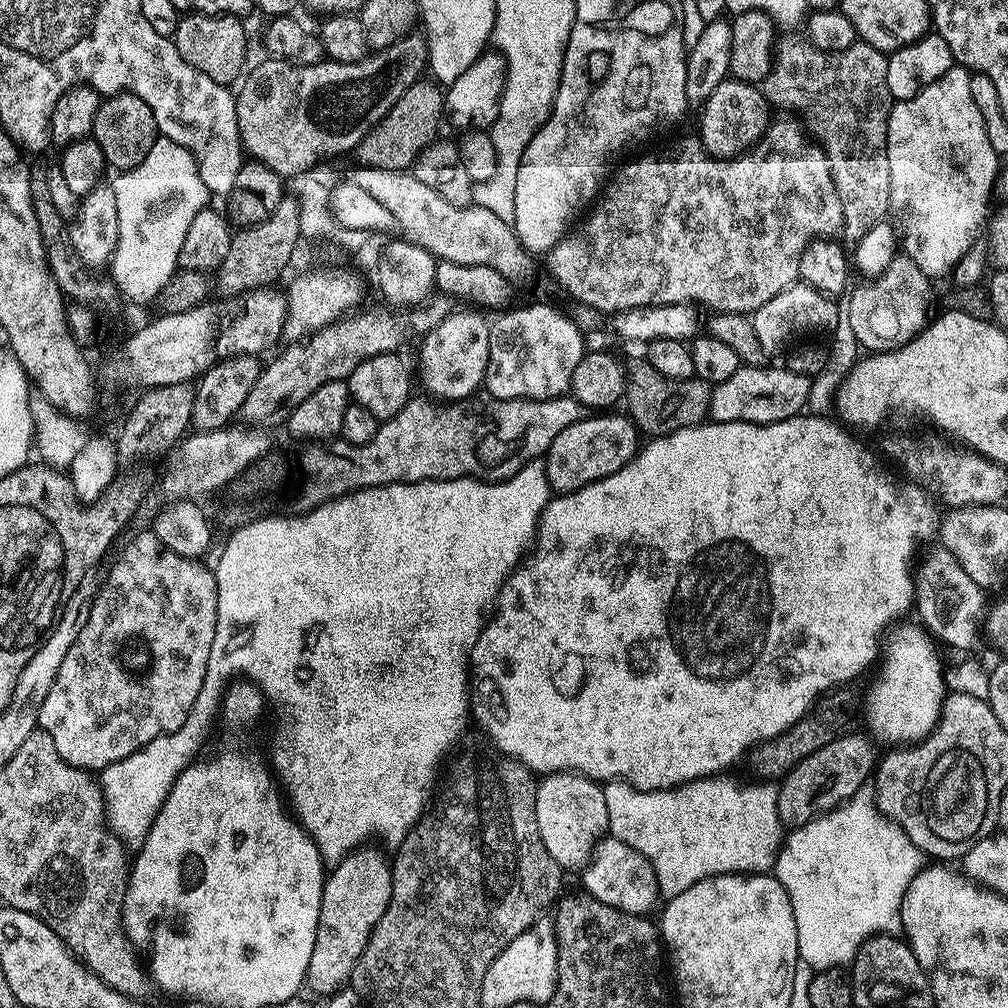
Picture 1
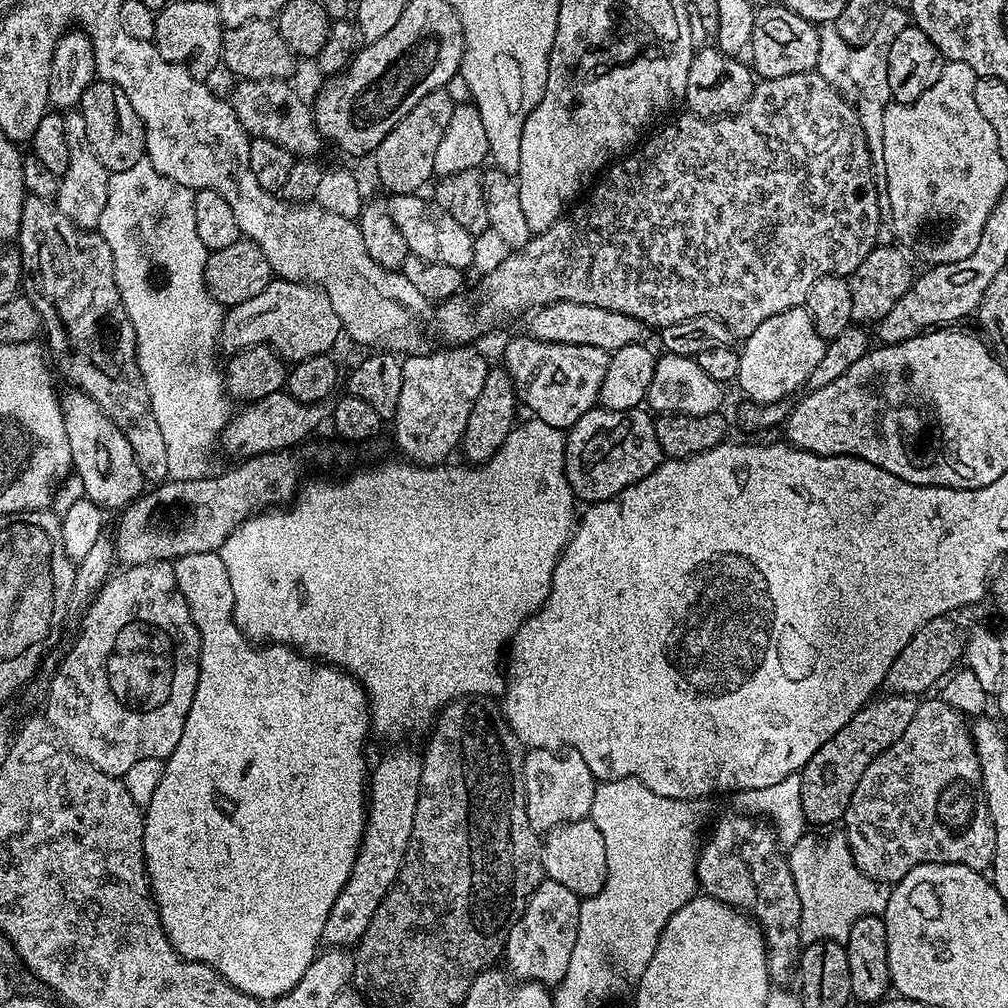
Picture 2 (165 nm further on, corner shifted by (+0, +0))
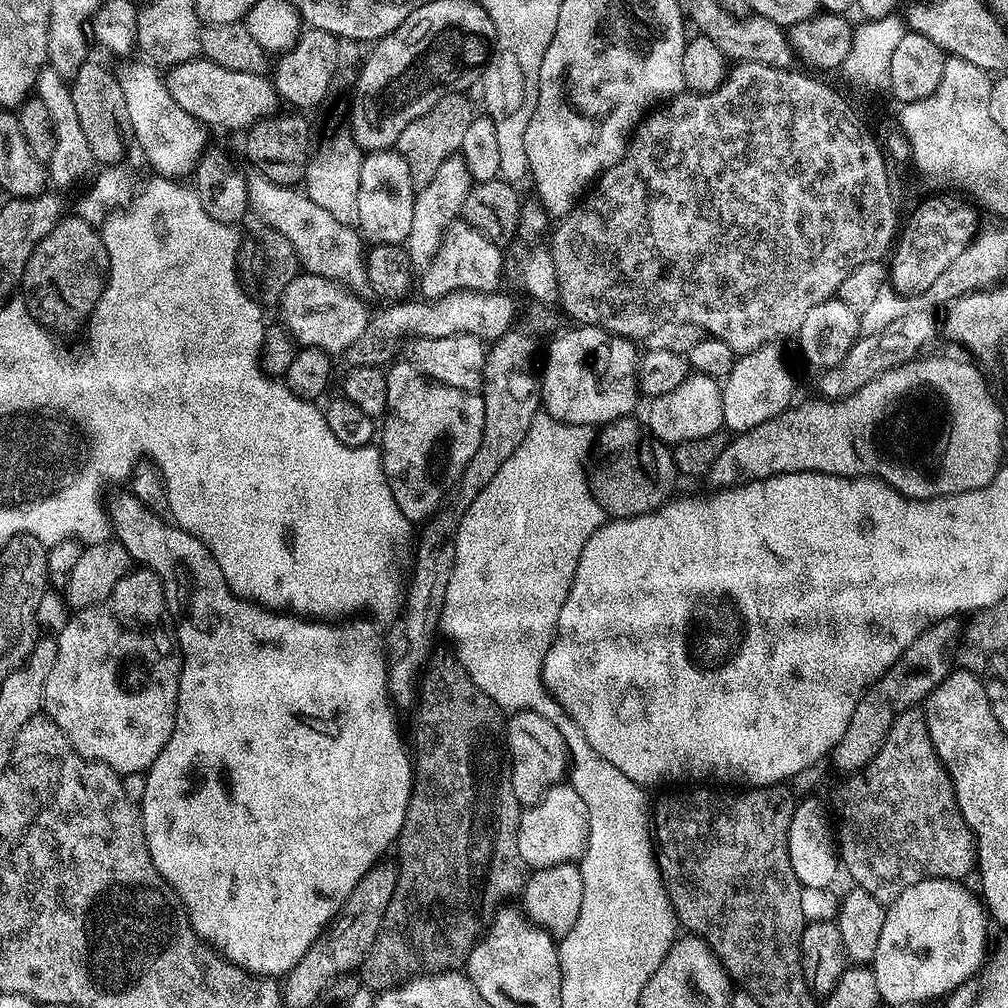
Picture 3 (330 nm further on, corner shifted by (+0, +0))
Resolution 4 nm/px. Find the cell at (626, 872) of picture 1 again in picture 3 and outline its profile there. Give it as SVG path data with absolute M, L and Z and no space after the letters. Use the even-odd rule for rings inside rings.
M561 782L541 796L538 803L525 807L520 814L518 826L518 854L529 869L549 868L559 864L570 864L579 861L588 848L588 815L586 802L578 798L578 790Z

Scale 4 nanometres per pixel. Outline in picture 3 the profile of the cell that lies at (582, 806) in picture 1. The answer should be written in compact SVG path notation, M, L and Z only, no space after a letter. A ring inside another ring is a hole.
M517 712L507 721L506 752L510 757L512 789L522 806L531 806L538 803L545 792L555 788L557 784L565 779L566 773L570 768L568 747L562 738L562 734L558 734L558 726L554 726L554 722L550 722L537 712Z

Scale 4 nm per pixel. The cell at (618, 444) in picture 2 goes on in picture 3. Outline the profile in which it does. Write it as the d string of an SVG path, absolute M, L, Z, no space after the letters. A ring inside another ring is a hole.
M625 418L603 425L598 432L598 443L594 448L596 473L591 473L590 487L594 499L612 518L644 516L647 512L656 511L673 495L672 479L677 479L678 473L672 460L672 452L664 450L660 460L653 462L651 476L644 469L644 456L640 453L640 428L642 432L641 421L639 424L636 418Z

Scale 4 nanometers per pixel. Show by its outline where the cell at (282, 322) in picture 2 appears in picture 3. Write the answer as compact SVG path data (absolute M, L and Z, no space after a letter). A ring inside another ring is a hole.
M297 274L279 298L278 308L280 308L281 316L279 319L297 345L321 348L329 354L343 354L346 346L350 346L350 342L357 340L358 334L362 334L362 330L366 330L368 325L369 309L364 309L363 302L356 296L359 295L355 291L345 288L342 284L337 284L334 280L311 274Z

